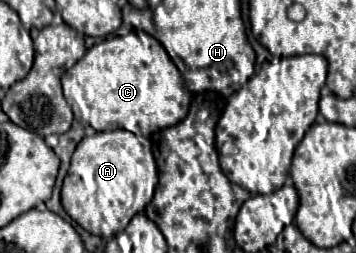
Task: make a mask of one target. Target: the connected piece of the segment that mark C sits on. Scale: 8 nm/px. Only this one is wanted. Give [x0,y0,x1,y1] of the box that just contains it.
[62,30,192,136]

